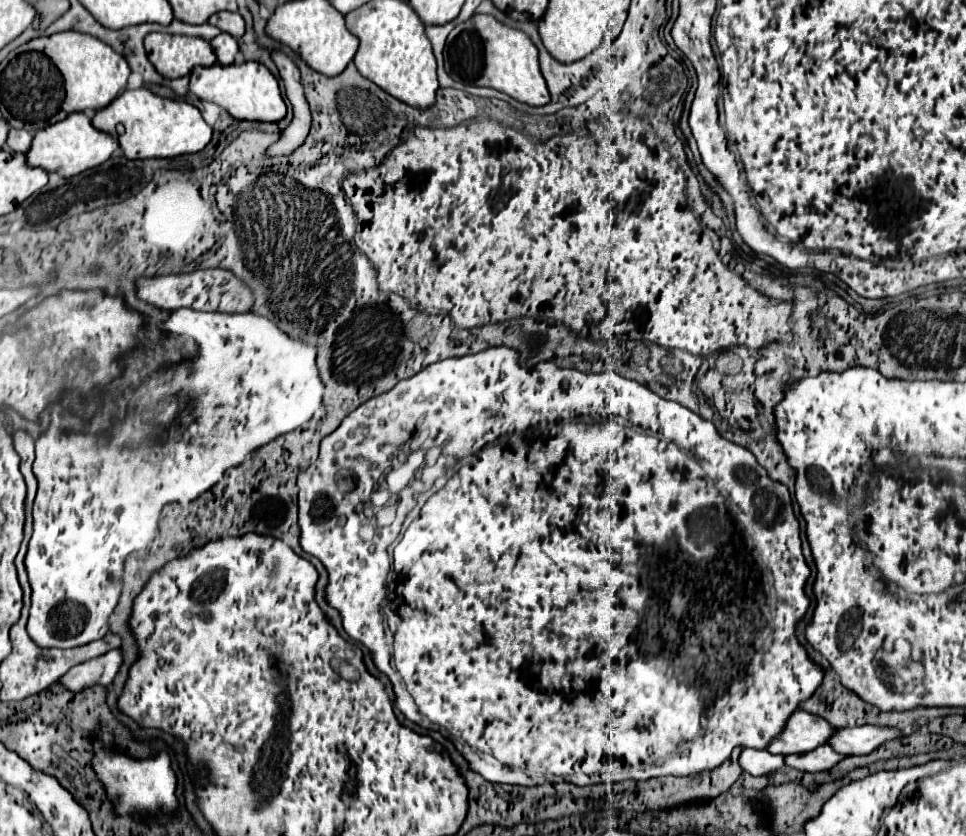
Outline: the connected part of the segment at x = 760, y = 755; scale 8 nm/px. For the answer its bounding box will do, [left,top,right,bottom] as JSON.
[740,748,784,776]

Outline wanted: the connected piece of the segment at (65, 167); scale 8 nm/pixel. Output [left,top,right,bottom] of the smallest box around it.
[26,112,120,178]

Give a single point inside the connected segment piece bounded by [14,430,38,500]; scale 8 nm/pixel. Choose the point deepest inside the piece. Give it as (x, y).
(23, 443)

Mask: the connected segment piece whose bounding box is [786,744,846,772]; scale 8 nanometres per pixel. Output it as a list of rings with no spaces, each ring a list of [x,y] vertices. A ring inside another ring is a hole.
[[[828,744],[818,746],[812,752],[806,754],[792,754],[786,756],[786,766],[796,768],[796,770],[830,770],[832,766],[836,766],[838,762],[842,762],[846,756],[840,756],[836,752],[832,752],[832,748],[828,748]]]

